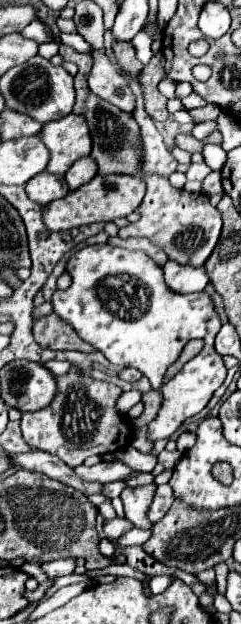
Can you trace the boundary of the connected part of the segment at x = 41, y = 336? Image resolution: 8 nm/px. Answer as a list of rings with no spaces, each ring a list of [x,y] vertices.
[[[51,312],[49,316],[41,316],[33,322],[33,336],[39,346],[51,350],[79,350],[79,352],[95,350],[75,334],[71,324],[59,320],[55,312]]]

